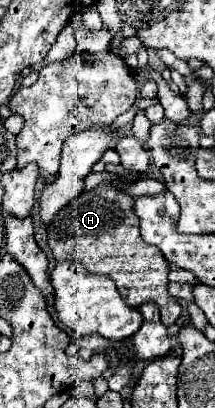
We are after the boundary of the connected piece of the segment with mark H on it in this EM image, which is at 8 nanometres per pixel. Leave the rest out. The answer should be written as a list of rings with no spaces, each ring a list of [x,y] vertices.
[[[100,184],[90,192],[78,194],[70,200],[48,224],[48,246],[54,258],[82,262],[90,274],[102,274],[116,282],[122,300],[138,308],[144,302],[154,302],[160,308],[162,324],[174,326],[182,316],[182,306],[168,294],[168,262],[162,252],[142,242],[138,232],[138,218],[132,212],[132,196],[114,186]]]

